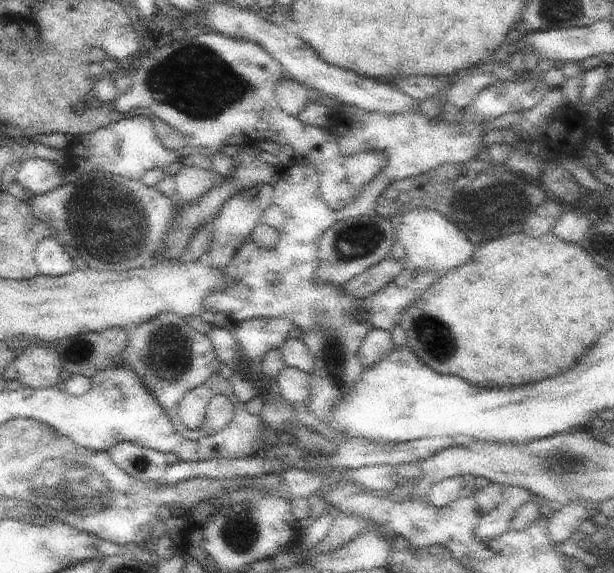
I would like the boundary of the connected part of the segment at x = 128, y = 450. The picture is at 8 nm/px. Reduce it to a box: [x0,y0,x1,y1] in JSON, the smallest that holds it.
[107,442,169,480]

